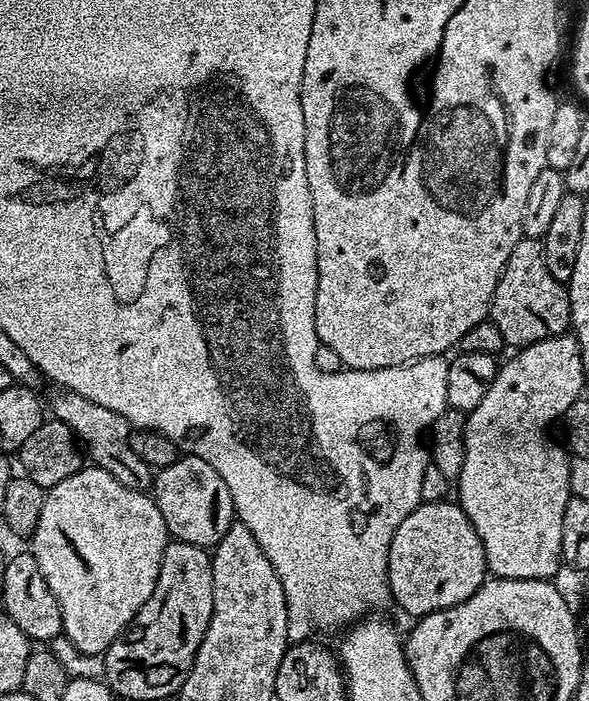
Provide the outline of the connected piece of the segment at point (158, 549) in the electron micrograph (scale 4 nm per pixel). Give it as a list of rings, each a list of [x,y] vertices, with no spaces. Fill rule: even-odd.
[[[85,466],[74,474],[70,474],[70,478],[58,482],[58,486],[47,489],[42,502],[42,518],[38,518],[38,526],[30,537],[30,543],[32,543],[30,551],[38,562],[54,598],[58,598],[58,606],[62,610],[63,635],[67,636],[69,642],[74,646],[78,646],[78,650],[82,650],[82,654],[100,656],[112,645],[112,640],[120,636],[124,627],[138,614],[138,610],[142,610],[142,606],[146,606],[146,598],[150,598],[150,594],[154,594],[154,586],[158,582],[158,570],[162,566],[162,554],[169,542],[168,527],[166,522],[162,522],[162,510],[158,510],[156,501],[152,499],[151,495],[148,492],[130,490],[126,486],[122,486],[122,482],[118,482],[118,478],[114,478],[106,470],[95,466]]]

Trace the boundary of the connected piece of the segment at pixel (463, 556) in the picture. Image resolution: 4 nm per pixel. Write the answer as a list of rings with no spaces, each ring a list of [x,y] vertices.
[[[447,499],[420,503],[413,512],[406,514],[402,526],[394,530],[394,542],[390,542],[388,589],[392,591],[394,604],[402,611],[409,612],[412,618],[458,606],[458,602],[466,602],[466,598],[477,592],[489,575],[482,538],[478,538],[470,518],[466,518],[459,503],[448,503]]]

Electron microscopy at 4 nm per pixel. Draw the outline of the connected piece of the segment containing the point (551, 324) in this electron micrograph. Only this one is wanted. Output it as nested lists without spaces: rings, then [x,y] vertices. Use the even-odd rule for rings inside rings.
[[[525,238],[514,246],[492,295],[490,318],[494,326],[502,330],[505,345],[512,347],[513,344],[516,350],[551,336],[563,336],[569,331],[572,315],[568,290],[554,278],[554,274],[550,274],[550,270],[546,270],[543,239]]]

